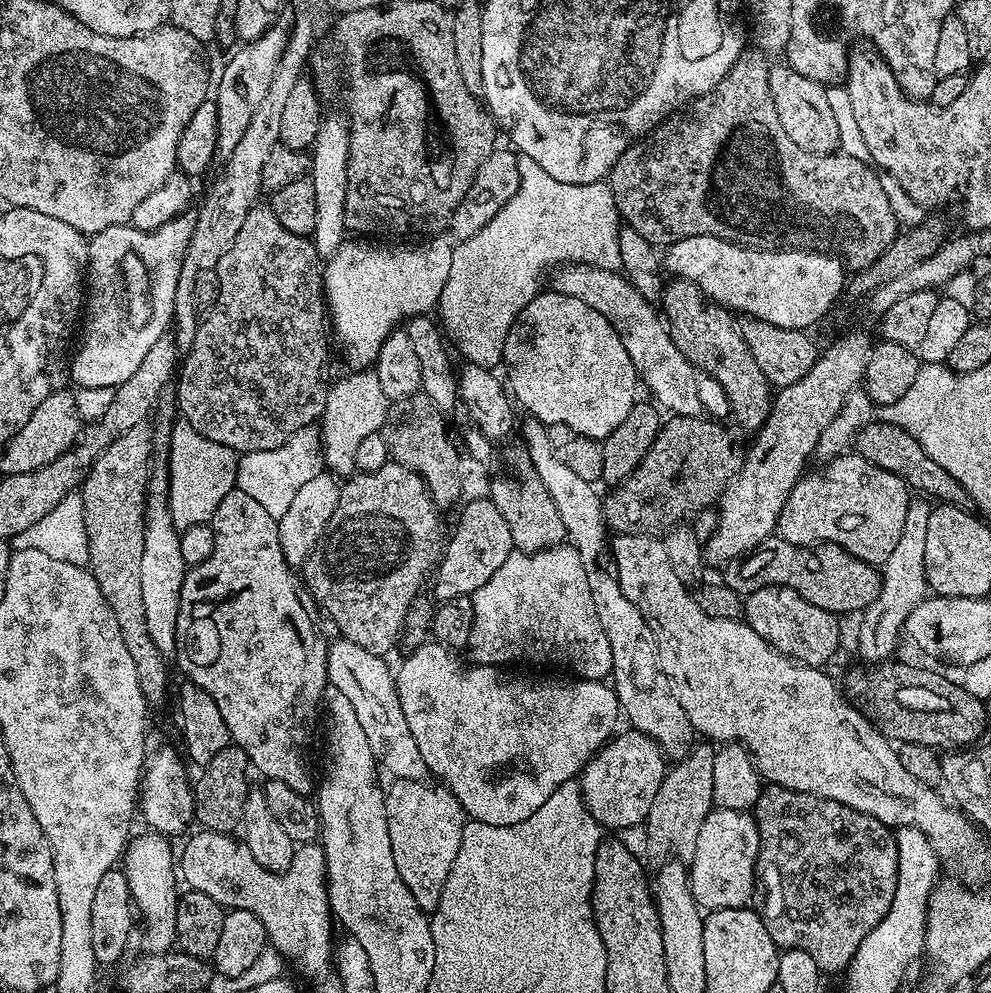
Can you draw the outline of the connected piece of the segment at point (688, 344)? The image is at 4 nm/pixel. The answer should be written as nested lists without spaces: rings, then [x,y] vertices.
[[[679,278],[665,283],[662,312],[678,350],[723,386],[731,404],[731,419],[736,419],[737,426],[745,428],[749,434],[759,432],[772,413],[774,388],[746,344],[740,329],[741,321],[729,309],[709,298],[694,282]]]

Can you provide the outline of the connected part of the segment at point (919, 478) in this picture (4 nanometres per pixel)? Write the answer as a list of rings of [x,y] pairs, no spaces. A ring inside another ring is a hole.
[[[873,422],[866,425],[856,435],[854,452],[855,455],[866,458],[866,462],[870,462],[882,470],[890,470],[890,474],[902,478],[909,489],[916,491],[917,488],[920,491],[917,493],[923,494],[933,501],[936,499],[936,502],[957,506],[964,506],[969,503],[970,499],[966,489],[952,478],[942,466],[938,466],[937,462],[934,462],[926,454],[922,446],[906,430],[900,429],[896,425],[881,422]]]

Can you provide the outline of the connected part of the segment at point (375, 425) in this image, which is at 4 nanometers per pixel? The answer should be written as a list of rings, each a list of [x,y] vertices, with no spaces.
[[[356,370],[331,383],[320,419],[321,447],[324,449],[325,467],[330,472],[340,478],[351,477],[356,472],[359,444],[367,435],[383,429],[391,405],[373,371]]]

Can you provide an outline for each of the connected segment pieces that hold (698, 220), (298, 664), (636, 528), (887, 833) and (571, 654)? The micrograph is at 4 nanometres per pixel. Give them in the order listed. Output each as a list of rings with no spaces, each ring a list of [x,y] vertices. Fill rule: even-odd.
[[[745,47],[743,54],[734,62],[734,66],[730,66],[726,78],[722,78],[722,82],[718,82],[718,86],[714,86],[714,90],[697,96],[695,100],[685,104],[679,112],[672,113],[668,119],[657,124],[647,136],[631,144],[620,155],[618,162],[606,177],[606,183],[612,189],[616,209],[620,211],[621,217],[629,227],[632,227],[642,238],[648,239],[655,246],[667,246],[682,238],[713,236],[729,240],[731,244],[743,244],[749,248],[767,248],[769,250],[807,248],[813,252],[827,252],[839,256],[841,261],[852,270],[870,266],[898,239],[898,232],[896,232],[898,221],[891,208],[890,198],[887,197],[884,189],[881,173],[871,163],[853,156],[810,154],[810,150],[802,150],[802,146],[797,146],[786,135],[786,130],[782,130],[782,121],[778,118],[778,110],[774,110],[774,98],[770,94],[770,61],[768,60],[769,57],[759,48]]]
[[[233,488],[212,515],[210,527],[214,534],[212,552],[198,565],[189,567],[184,577],[184,585],[180,591],[180,605],[178,606],[178,622],[176,623],[176,651],[174,661],[185,672],[187,679],[198,685],[218,705],[222,719],[226,721],[231,743],[237,744],[247,754],[248,763],[253,769],[261,772],[261,777],[286,782],[290,790],[298,790],[298,794],[311,797],[314,792],[314,776],[312,780],[312,731],[316,728],[316,715],[321,715],[324,690],[329,687],[328,682],[328,644],[320,633],[320,620],[316,617],[318,605],[311,592],[308,591],[303,579],[294,573],[293,565],[286,562],[282,554],[282,542],[278,542],[277,517],[274,517],[257,502],[250,498],[241,488]]]
[[[673,415],[668,419],[661,423],[660,433],[650,446],[646,458],[642,458],[639,466],[622,483],[615,485],[604,500],[604,518],[613,533],[639,536],[667,534],[683,525],[680,523],[684,519],[687,521],[704,508],[713,507],[742,470],[746,459],[745,449],[736,445],[735,438],[723,428],[723,423],[703,415]]]
[[[768,784],[761,791],[754,815],[760,830],[756,874],[762,892],[764,888],[762,915],[770,938],[781,950],[806,950],[821,973],[843,973],[862,940],[882,922],[894,900],[899,872],[897,833],[870,814],[777,784]]]
[[[561,542],[550,548],[543,548],[540,552],[522,552],[514,550],[502,562],[502,567],[486,582],[486,586],[478,586],[472,596],[474,602],[474,630],[470,630],[470,642],[466,649],[467,655],[473,656],[476,664],[490,664],[493,666],[512,666],[519,660],[529,660],[532,664],[565,664],[572,668],[571,675],[582,680],[607,681],[612,675],[612,655],[610,654],[610,641],[606,638],[606,630],[602,630],[602,622],[598,622],[598,610],[594,610],[594,598],[590,594],[590,582],[586,578],[586,570],[578,550],[567,542]]]

